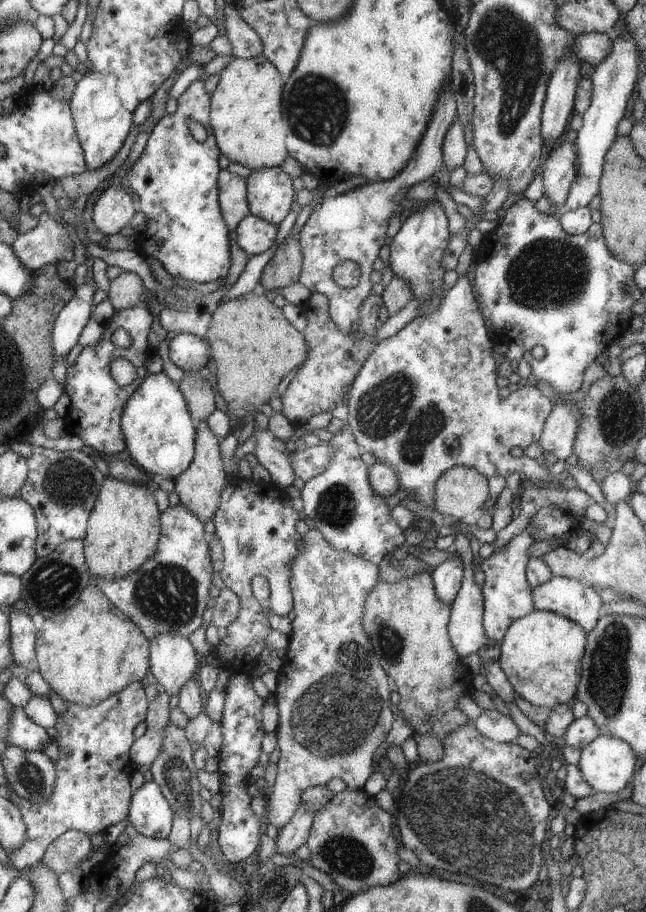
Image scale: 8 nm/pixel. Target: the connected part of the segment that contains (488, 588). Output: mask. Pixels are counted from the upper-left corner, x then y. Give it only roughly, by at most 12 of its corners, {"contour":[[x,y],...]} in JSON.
{"contour":[[525,528],[480,562],[482,664],[498,659],[509,624],[533,611]]}

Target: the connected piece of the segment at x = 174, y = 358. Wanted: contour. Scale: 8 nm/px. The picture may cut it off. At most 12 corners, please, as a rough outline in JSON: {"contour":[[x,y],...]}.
{"contour":[[179,333],[169,342],[169,360],[183,372],[203,369],[206,340]]}

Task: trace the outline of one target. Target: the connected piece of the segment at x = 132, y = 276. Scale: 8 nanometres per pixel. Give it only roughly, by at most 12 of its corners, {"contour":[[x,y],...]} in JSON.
{"contour":[[123,271],[109,281],[106,298],[114,310],[140,304],[143,282]]}

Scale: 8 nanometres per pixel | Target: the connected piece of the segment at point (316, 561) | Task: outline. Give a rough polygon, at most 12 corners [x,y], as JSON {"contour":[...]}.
{"contour":[[301,534],[264,823],[361,790],[394,720],[378,568]]}

